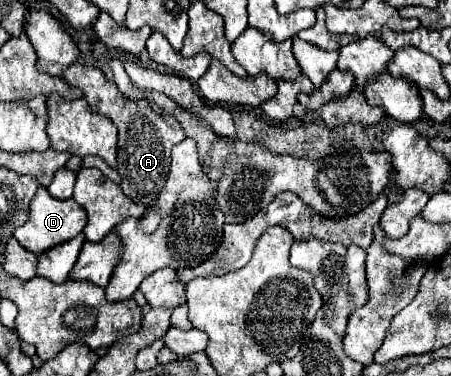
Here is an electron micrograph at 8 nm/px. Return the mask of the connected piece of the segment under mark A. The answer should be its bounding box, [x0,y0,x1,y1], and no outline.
[63,63,185,205]

